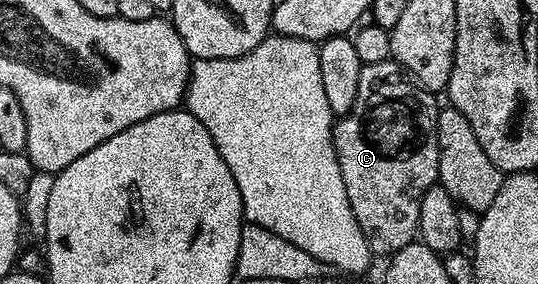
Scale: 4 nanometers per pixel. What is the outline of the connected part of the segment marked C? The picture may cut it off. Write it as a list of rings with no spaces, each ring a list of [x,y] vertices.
[[[395,61],[364,64],[359,76],[359,92],[348,114],[336,119],[333,127],[333,147],[351,200],[351,212],[359,220],[359,228],[369,245],[370,255],[392,256],[407,248],[418,237],[419,204],[427,188],[438,185],[439,140],[437,112],[439,103],[434,95],[417,85]]]

